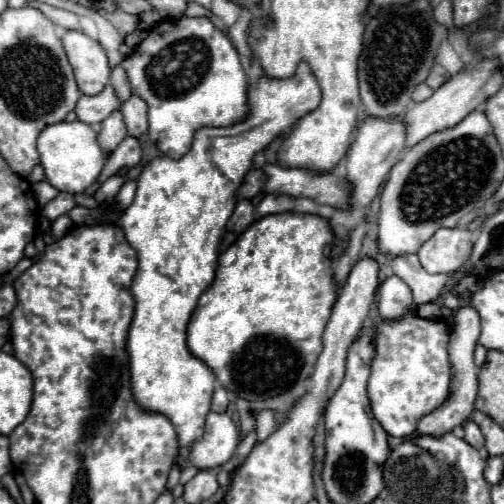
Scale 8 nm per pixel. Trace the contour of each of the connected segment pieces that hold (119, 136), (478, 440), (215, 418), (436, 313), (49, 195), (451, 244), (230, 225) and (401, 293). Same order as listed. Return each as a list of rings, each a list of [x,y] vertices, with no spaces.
[[[119,110],[111,112],[111,116],[99,124],[97,142],[105,154],[111,154],[125,136],[127,136],[127,130],[125,130],[125,122],[123,122],[123,116]]]
[[[471,420],[465,424],[465,442],[469,442],[477,450],[481,450],[485,446],[485,438],[483,438],[479,426],[475,422],[471,422]]]
[[[209,412],[203,438],[193,446],[189,460],[197,468],[217,468],[233,456],[237,444],[239,434],[233,420],[227,414]]]
[[[436,303],[419,305],[417,312],[420,317],[425,319],[437,319],[442,317],[441,308]]]
[[[46,180],[33,184],[32,192],[34,198],[41,207],[59,194],[59,191]]]
[[[441,228],[417,252],[421,266],[429,274],[449,274],[459,270],[473,250],[467,228]]]
[[[239,200],[231,218],[227,220],[227,230],[241,234],[253,222],[253,204],[249,200]]]
[[[389,276],[379,286],[377,312],[383,320],[399,320],[413,312],[413,298],[409,298],[409,286],[399,276]]]

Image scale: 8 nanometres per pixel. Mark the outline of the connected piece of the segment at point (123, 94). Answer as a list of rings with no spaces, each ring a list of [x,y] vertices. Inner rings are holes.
[[[121,66],[113,68],[113,72],[111,72],[111,86],[113,86],[113,90],[115,90],[115,94],[117,94],[121,104],[131,96],[129,80],[127,80],[127,74],[125,74],[125,70]]]

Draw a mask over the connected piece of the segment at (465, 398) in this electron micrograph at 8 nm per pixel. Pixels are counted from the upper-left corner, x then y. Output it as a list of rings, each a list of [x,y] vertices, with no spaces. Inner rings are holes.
[[[465,304],[455,312],[455,326],[449,338],[449,362],[451,362],[451,386],[449,386],[449,398],[435,408],[433,412],[425,414],[417,422],[417,434],[421,436],[443,436],[451,432],[455,426],[461,426],[471,412],[475,410],[475,398],[479,392],[479,380],[477,380],[477,366],[473,364],[473,350],[479,340],[479,318],[473,306]]]

